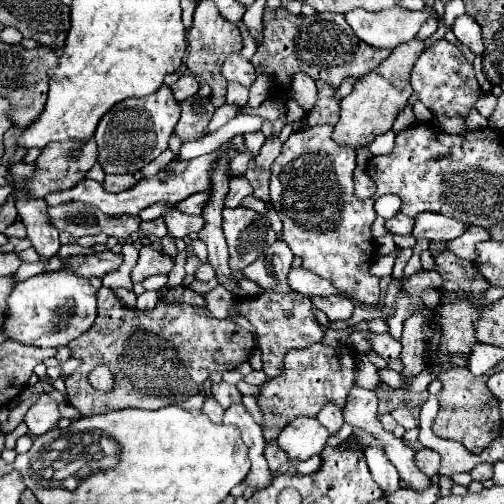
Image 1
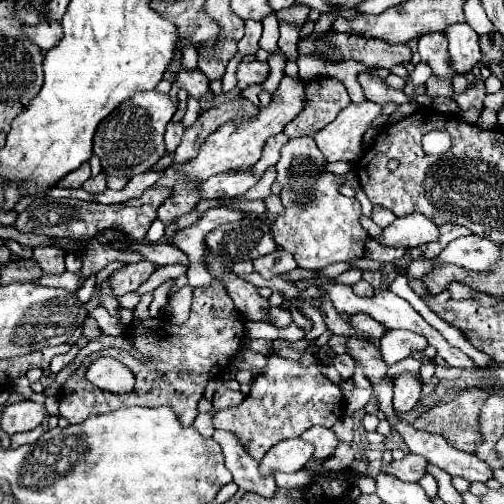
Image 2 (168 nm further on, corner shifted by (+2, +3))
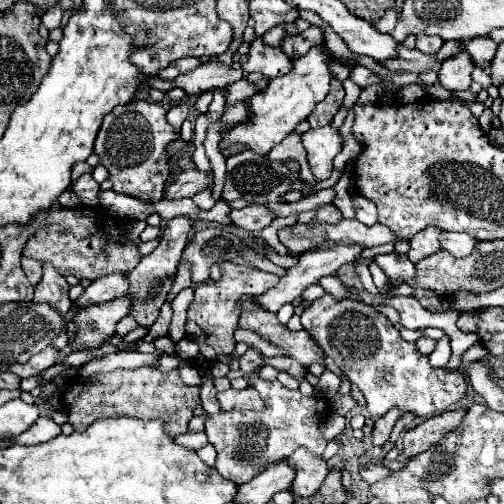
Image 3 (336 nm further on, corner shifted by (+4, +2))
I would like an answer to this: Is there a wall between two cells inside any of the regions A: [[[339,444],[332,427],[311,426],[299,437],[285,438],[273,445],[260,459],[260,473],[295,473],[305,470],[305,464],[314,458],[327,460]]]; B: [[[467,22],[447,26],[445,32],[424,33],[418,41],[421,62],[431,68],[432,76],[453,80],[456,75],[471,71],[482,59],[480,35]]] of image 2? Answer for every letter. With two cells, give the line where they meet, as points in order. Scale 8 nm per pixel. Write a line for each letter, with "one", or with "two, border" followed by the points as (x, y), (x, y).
A: two, border (300, 437), (308, 440), (314, 446), (313, 457)
B: two, border (444, 32), (443, 35), (447, 42), (450, 65), (457, 74)

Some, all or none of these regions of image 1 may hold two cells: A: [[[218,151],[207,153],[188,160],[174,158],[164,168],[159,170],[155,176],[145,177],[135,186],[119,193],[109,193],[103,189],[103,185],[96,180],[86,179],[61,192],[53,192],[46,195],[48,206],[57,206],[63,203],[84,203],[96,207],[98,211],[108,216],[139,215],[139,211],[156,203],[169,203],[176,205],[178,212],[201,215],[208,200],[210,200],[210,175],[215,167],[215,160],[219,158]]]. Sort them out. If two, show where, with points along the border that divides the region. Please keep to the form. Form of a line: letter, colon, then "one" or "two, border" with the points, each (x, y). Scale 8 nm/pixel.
A: two, border (209, 191), (197, 191), (188, 195), (176, 205)

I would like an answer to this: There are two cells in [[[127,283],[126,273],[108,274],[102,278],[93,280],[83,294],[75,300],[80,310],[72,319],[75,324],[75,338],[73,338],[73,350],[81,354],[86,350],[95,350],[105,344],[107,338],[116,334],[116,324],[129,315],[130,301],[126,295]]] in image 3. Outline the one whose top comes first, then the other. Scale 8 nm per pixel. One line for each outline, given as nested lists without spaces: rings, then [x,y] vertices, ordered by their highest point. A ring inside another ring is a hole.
[[[126,273],[108,274],[108,276],[93,280],[74,303],[83,309],[86,306],[112,302],[126,296],[126,289]]]
[[[128,295],[112,302],[99,303],[80,309],[75,318],[75,338],[73,350],[81,354],[86,350],[95,350],[105,344],[107,338],[116,334],[116,324],[129,315],[130,301]]]

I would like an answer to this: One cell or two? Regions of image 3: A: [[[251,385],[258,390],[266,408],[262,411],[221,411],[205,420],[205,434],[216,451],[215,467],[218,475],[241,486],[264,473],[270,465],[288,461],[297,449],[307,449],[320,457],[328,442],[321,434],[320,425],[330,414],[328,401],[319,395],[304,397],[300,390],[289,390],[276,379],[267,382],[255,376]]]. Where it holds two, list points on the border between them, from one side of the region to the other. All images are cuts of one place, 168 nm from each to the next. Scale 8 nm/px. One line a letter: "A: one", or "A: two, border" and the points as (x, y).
A: one

